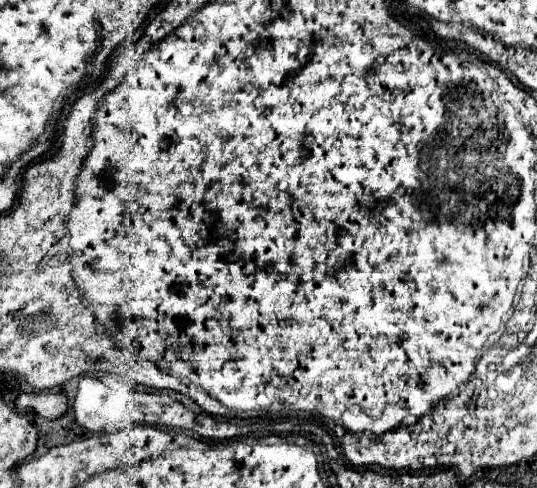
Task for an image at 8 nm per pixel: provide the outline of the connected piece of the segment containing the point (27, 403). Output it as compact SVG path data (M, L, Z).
M30 392L20 394L16 398L18 410L34 410L38 416L44 418L58 418L66 412L68 398L64 394L46 394L46 392Z

